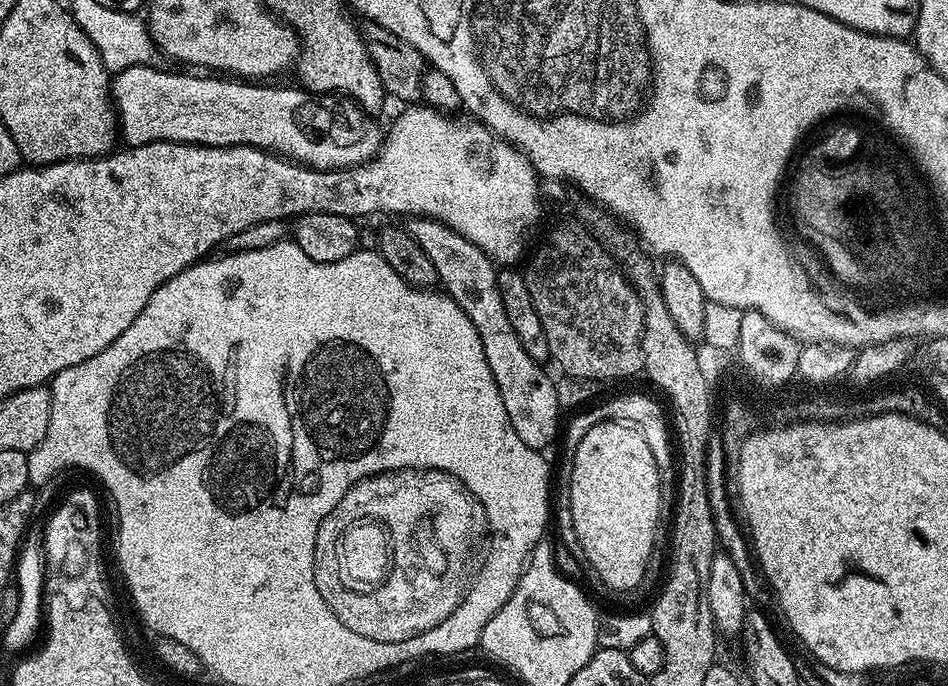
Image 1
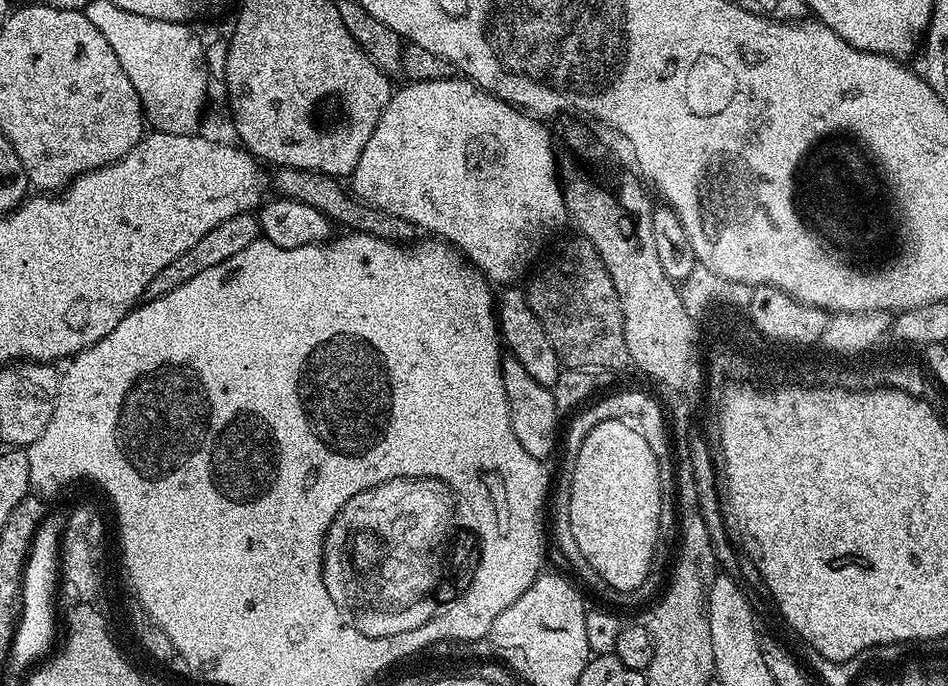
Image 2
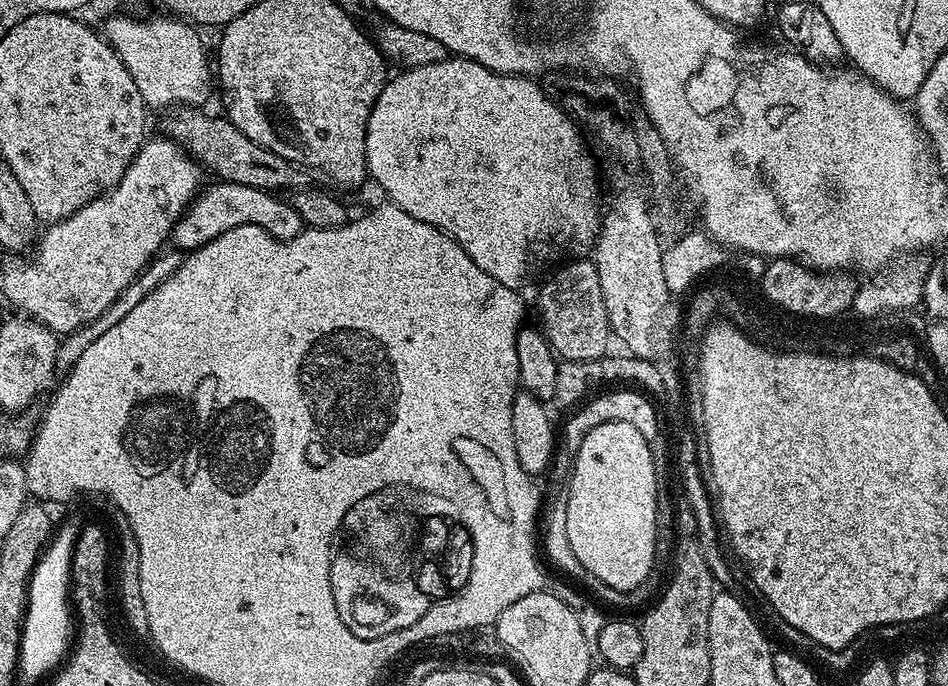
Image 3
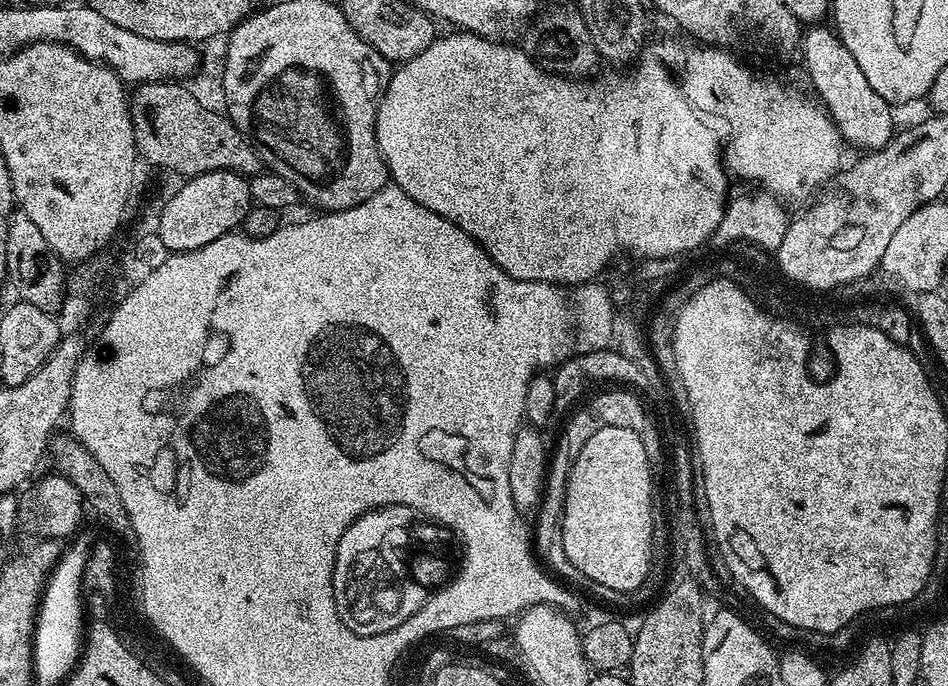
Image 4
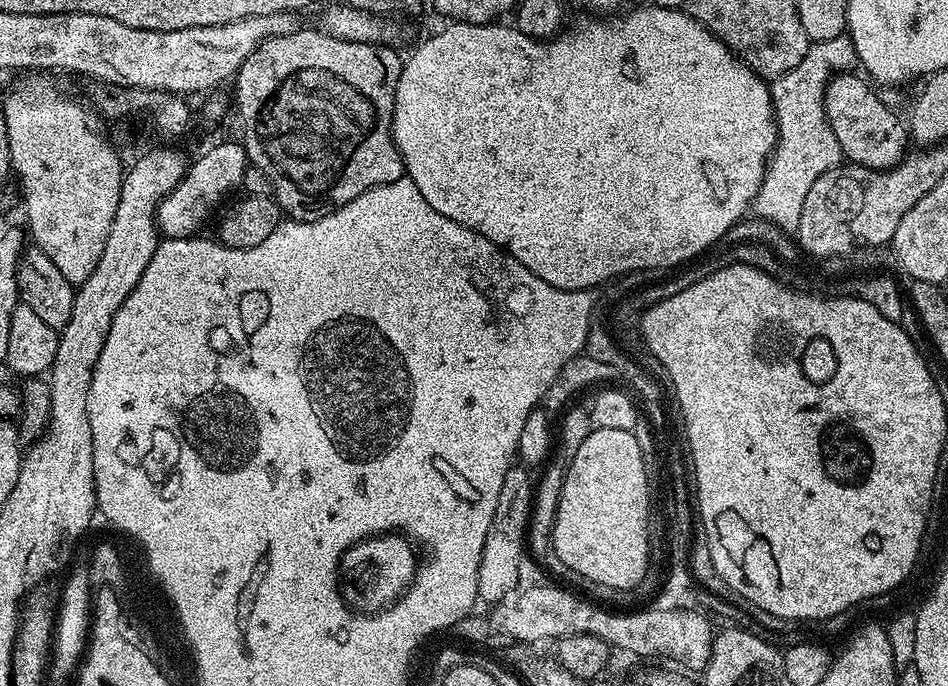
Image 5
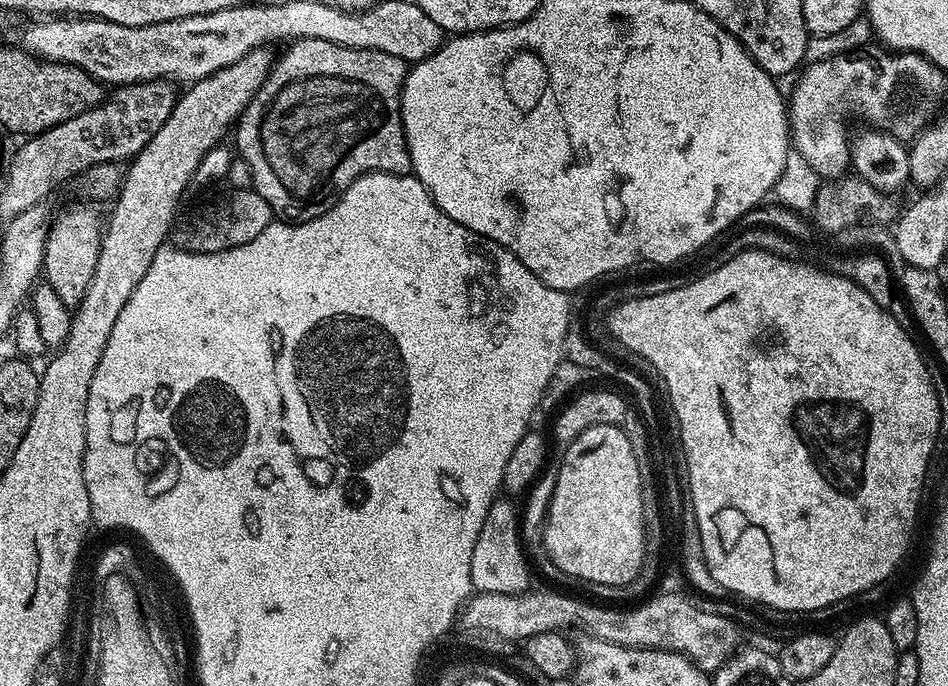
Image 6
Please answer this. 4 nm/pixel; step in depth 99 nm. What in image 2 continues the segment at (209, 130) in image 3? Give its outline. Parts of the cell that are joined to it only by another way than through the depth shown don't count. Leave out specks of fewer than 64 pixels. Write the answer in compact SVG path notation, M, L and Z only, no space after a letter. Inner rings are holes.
M283 166L277 167L273 172L276 173L271 173L270 184L273 189L277 188L280 191L277 193L281 197L306 202L306 206L314 206L314 210L326 214L328 219L337 225L345 224L348 227L345 229L364 232L374 238L391 240L393 244L401 246L417 239L418 229L410 222L406 222L406 218L398 218L398 214L390 214L386 210L378 210L374 206L363 204L345 185L343 188L340 185L343 183L335 176L327 176L325 172L311 172L305 168Z

